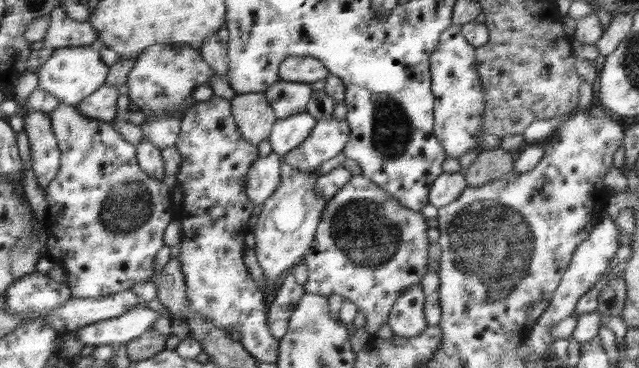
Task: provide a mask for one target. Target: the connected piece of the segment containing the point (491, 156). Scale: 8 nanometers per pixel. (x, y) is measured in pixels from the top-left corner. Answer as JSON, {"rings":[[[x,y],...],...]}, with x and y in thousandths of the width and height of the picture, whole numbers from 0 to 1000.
{"rings":[[[756,408],[725,467],[732,508],[751,508],[801,465],[804,429],[795,408]]]}

